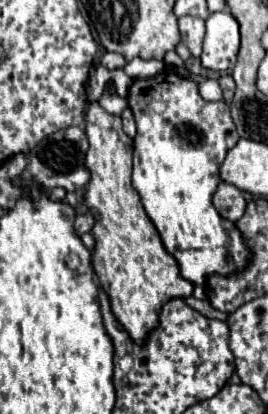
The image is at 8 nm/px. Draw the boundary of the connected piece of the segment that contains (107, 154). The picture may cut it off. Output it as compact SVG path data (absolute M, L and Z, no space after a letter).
M89 102L83 120L89 140L85 168L91 174L83 204L87 206L87 214L95 218L91 228L91 236L95 238L91 264L111 300L113 314L129 336L143 344L143 338L157 326L161 306L171 298L193 294L193 284L179 274L175 258L163 248L137 190L131 186L133 140L123 132L121 116L105 112L99 102Z

